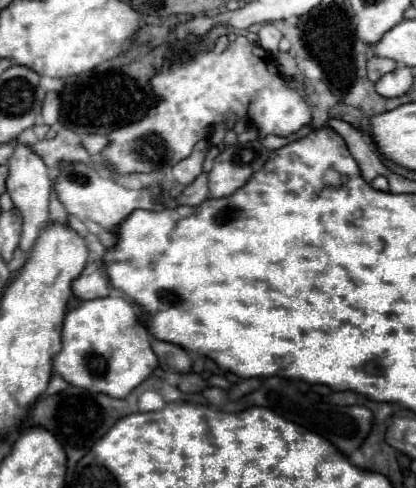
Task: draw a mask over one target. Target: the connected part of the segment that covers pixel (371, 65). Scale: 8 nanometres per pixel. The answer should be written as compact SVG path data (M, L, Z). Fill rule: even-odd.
M373 55L373 57L367 61L367 75L369 75L371 81L377 81L379 77L383 77L383 75L389 73L389 71L393 71L395 67L397 67L395 61L385 59L385 57L375 57L375 55Z

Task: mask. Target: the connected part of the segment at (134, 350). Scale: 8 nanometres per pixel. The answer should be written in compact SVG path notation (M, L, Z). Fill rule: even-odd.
M109 295L83 301L65 315L61 331L63 349L53 359L53 369L75 387L123 399L159 365L149 337L139 323L135 307L125 297Z

